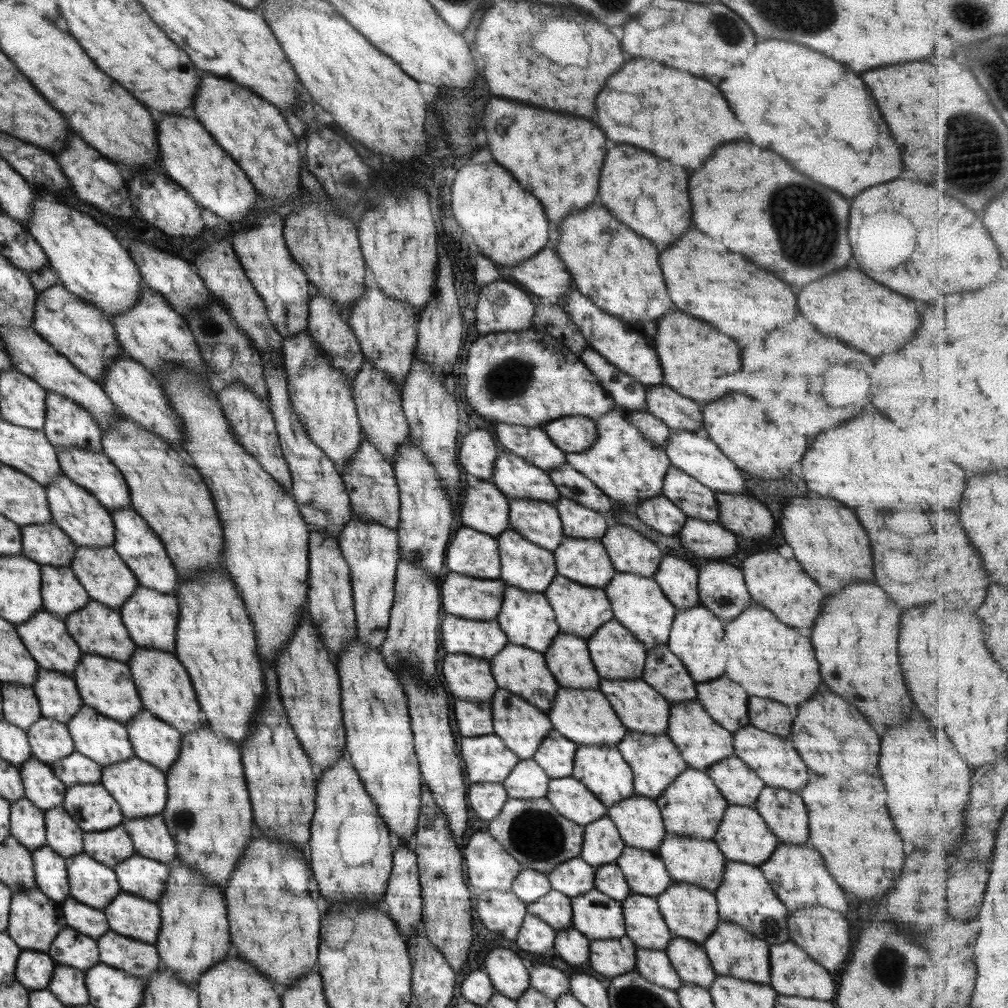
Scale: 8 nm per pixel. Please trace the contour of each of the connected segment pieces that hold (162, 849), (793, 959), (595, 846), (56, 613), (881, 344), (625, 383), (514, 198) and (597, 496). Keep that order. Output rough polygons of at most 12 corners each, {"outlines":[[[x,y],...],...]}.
{"outlines":[[[160,814],[120,825],[137,855],[163,864],[176,859]],[[793,942],[768,945],[771,988],[831,1000],[835,984]],[[604,816],[584,826],[578,856],[595,868],[614,863],[624,845]],[[40,566],[41,606],[64,622],[90,598],[69,567]],[[857,270],[807,284],[797,306],[821,334],[869,356],[919,328],[911,300]],[[595,350],[579,359],[616,406],[646,408],[645,386]],[[465,162],[451,210],[481,256],[547,244],[537,198],[495,162]],[[566,462],[547,474],[560,497],[599,514],[609,499]]]}

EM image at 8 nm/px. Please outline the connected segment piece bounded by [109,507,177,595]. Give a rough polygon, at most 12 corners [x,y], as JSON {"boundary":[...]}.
{"boundary":[[130,507],[109,514],[112,548],[138,586],[172,594],[176,571]]}

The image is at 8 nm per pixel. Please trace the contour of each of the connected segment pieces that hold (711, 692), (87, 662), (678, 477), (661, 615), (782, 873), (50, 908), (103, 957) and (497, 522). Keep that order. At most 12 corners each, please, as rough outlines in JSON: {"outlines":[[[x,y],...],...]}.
{"outlines":[[[727,678],[695,685],[696,702],[730,733],[748,725],[747,694]],[[82,654],[83,705],[123,726],[143,709],[127,664]],[[674,466],[661,495],[688,518],[718,522],[714,491]],[[615,572],[612,618],[646,650],[666,644],[676,611],[653,579]],[[779,842],[759,867],[787,911],[847,910],[807,844]],[[13,892],[7,934],[46,953],[66,926],[59,903]],[[113,932],[97,940],[99,960],[131,976],[161,970],[155,946]],[[491,481],[464,485],[462,526],[491,537],[508,528],[508,499]]]}

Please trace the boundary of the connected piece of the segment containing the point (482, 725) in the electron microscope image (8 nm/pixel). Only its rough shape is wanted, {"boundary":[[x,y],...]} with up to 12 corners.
{"boundary":[[454,699],[453,712],[461,737],[492,732],[489,704]]}

